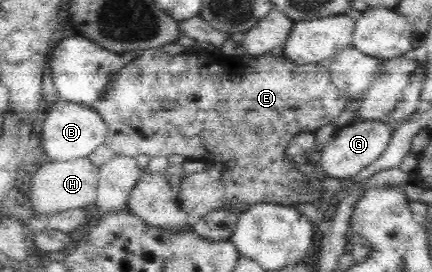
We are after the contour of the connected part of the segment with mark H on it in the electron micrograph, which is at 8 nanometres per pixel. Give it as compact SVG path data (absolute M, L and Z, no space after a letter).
M76 159L76 161L54 161L54 163L46 163L42 165L34 175L32 175L32 187L26 187L30 189L30 195L26 195L31 206L33 207L33 216L48 217L48 215L56 215L67 209L77 208L80 206L93 207L96 196L97 196L97 185L98 185L98 169L88 161L88 159Z

